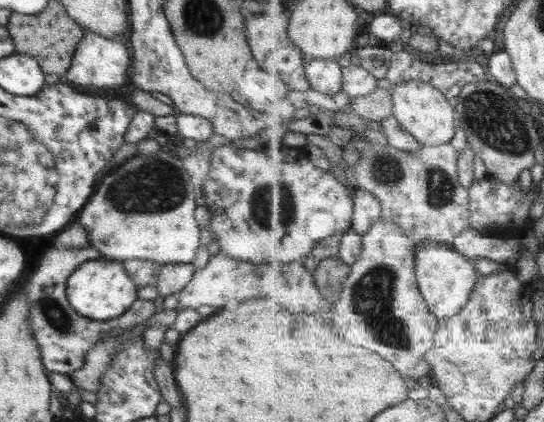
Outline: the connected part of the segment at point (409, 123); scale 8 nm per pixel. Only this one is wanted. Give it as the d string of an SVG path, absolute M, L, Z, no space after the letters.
M422 80L405 81L392 86L393 115L420 143L444 145L451 143L456 133L457 116L452 103L435 85Z

